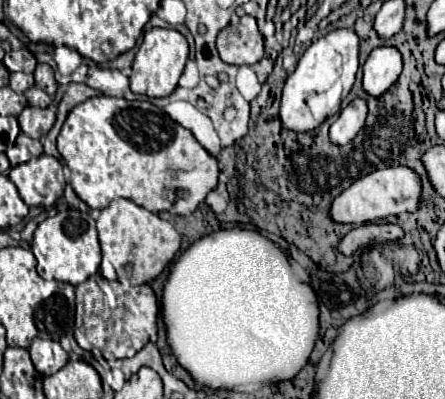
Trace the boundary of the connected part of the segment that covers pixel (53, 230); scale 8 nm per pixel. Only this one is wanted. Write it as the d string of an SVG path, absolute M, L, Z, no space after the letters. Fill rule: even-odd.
M77 209L59 211L53 217L41 221L33 233L31 251L37 257L37 273L43 279L57 279L71 285L79 285L99 271L101 247L97 239L95 219L89 213Z

